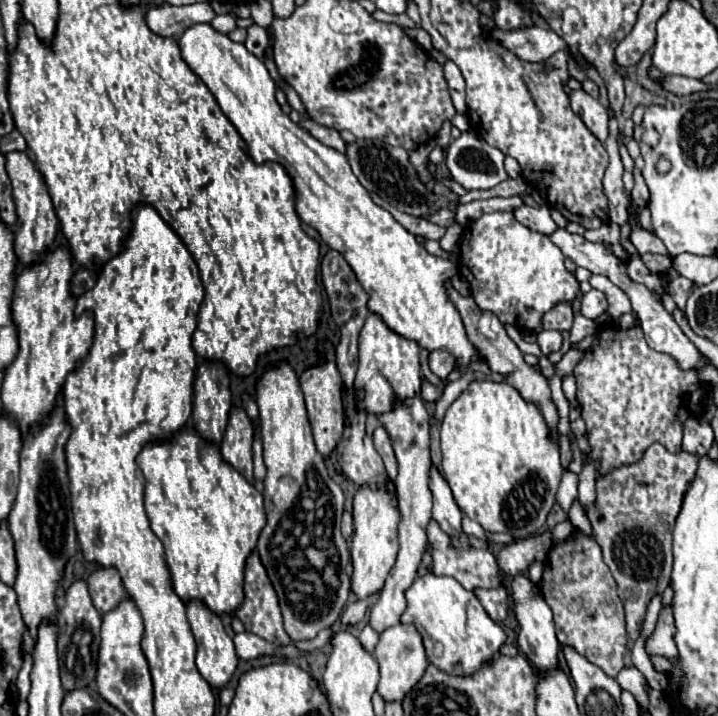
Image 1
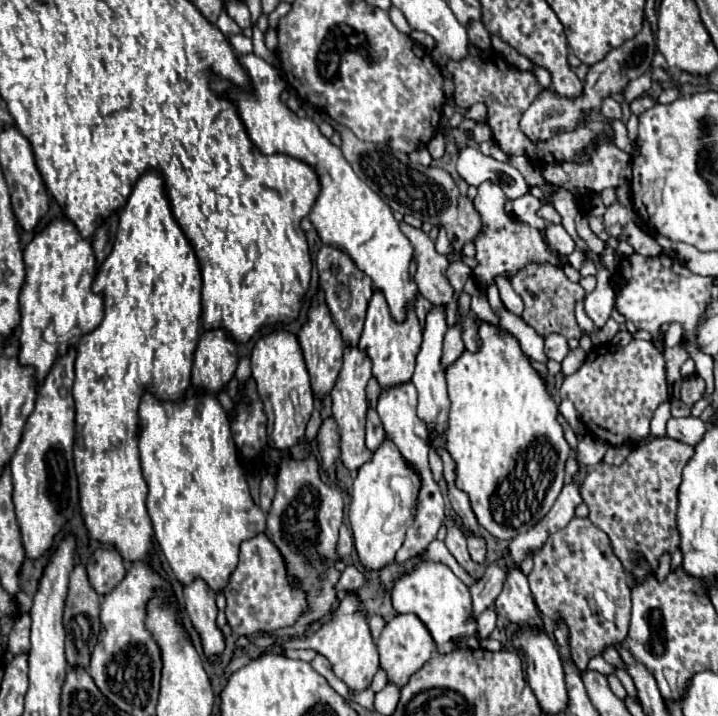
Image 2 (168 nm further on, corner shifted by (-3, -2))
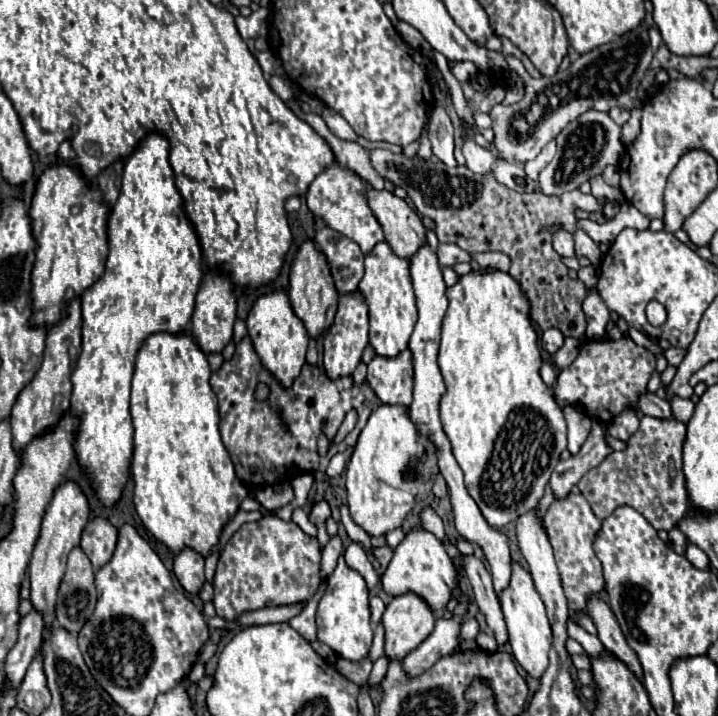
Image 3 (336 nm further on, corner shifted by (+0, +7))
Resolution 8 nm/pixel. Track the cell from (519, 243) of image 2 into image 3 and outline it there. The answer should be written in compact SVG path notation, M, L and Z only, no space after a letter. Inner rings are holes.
M466 140L462 154L466 158L466 166L476 172L476 174L490 174L492 172L492 162L494 162L494 154L480 148L478 144L474 144L474 140Z

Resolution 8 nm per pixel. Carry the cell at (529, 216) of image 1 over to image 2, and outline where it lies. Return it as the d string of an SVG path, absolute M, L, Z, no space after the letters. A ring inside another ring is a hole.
M549 225L547 227L547 239L551 243L551 247L555 251L559 251L561 255L571 255L571 251L575 251L575 241L571 239L571 235L563 229L563 225Z

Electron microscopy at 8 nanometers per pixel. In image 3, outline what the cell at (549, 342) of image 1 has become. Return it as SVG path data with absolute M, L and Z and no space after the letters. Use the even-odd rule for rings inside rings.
M548 328L548 330L542 334L542 348L544 348L548 354L556 352L556 350L562 346L562 342L564 342L564 336L562 336L562 332L556 330L556 328Z

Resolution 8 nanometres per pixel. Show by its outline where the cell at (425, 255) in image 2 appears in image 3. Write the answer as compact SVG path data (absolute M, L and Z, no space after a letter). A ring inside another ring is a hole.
M372 188L368 192L368 204L382 224L386 242L396 256L410 262L414 254L428 244L426 228L422 226L420 216L404 200L390 194L388 190L380 192Z

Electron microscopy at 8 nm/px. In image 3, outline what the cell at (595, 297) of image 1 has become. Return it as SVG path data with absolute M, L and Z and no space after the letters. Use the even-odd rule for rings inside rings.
M590 290L588 296L584 298L584 314L588 320L588 328L586 328L586 336L590 340L598 340L606 334L606 324L610 320L610 310L606 308L604 300L600 298L600 294L596 290Z

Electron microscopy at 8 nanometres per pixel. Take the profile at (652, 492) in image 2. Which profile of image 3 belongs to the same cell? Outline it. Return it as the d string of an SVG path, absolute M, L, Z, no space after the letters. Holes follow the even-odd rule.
M652 416L640 418L640 428L626 442L626 450L610 452L604 462L592 468L580 482L582 496L590 502L598 518L608 518L618 506L632 506L656 530L670 532L688 510L688 494L682 474L682 444L686 440L686 424L678 420L660 420Z

